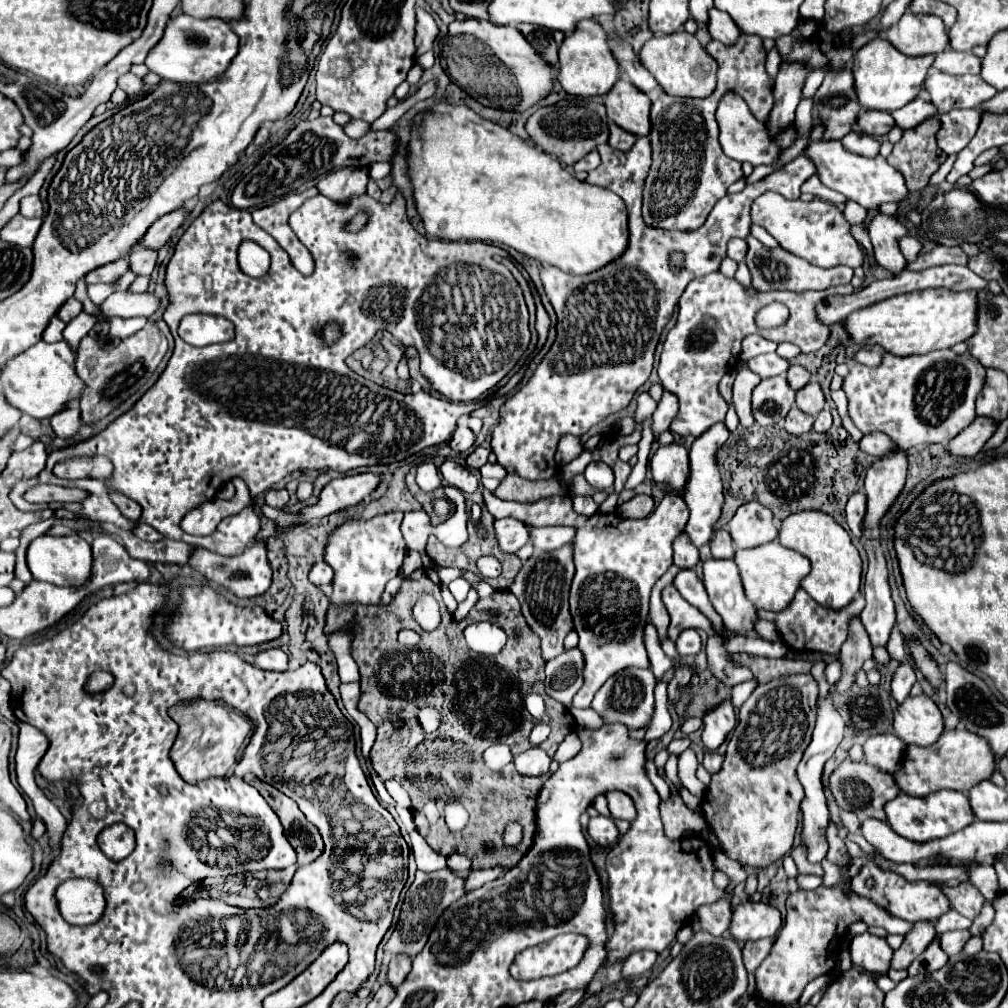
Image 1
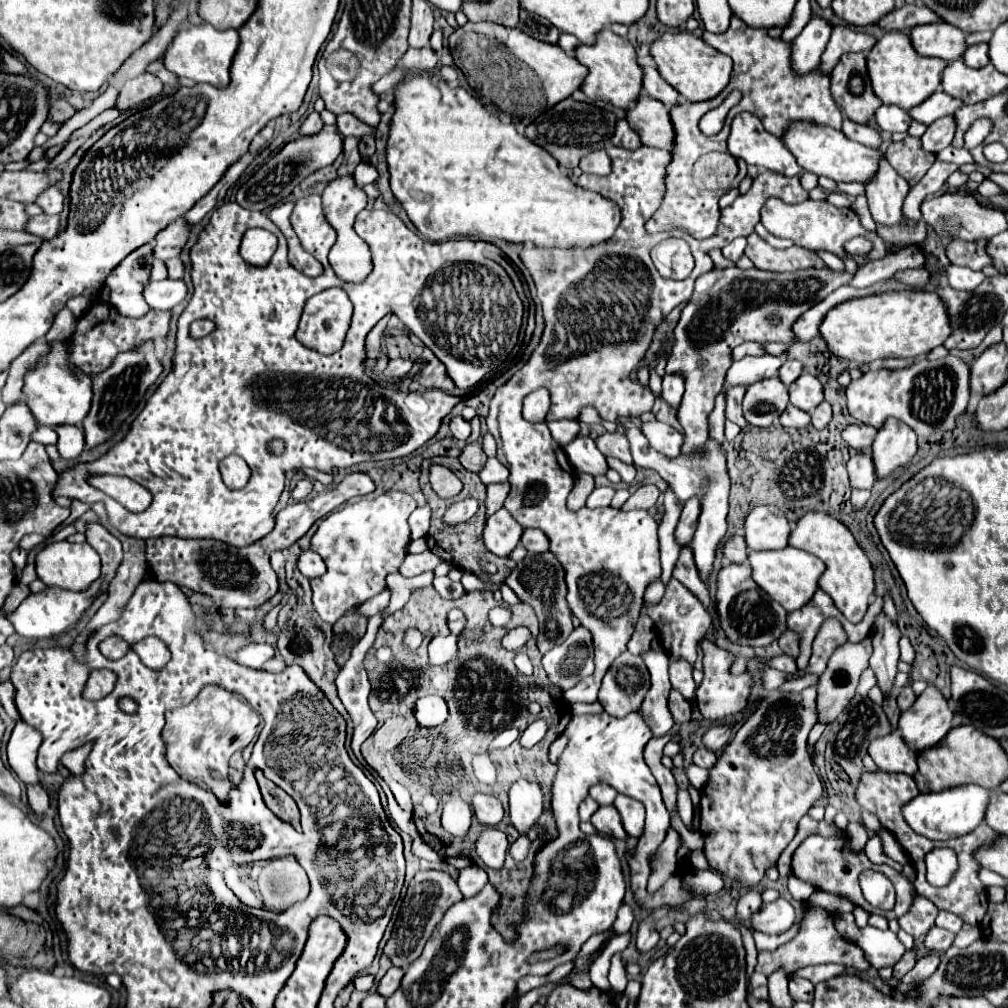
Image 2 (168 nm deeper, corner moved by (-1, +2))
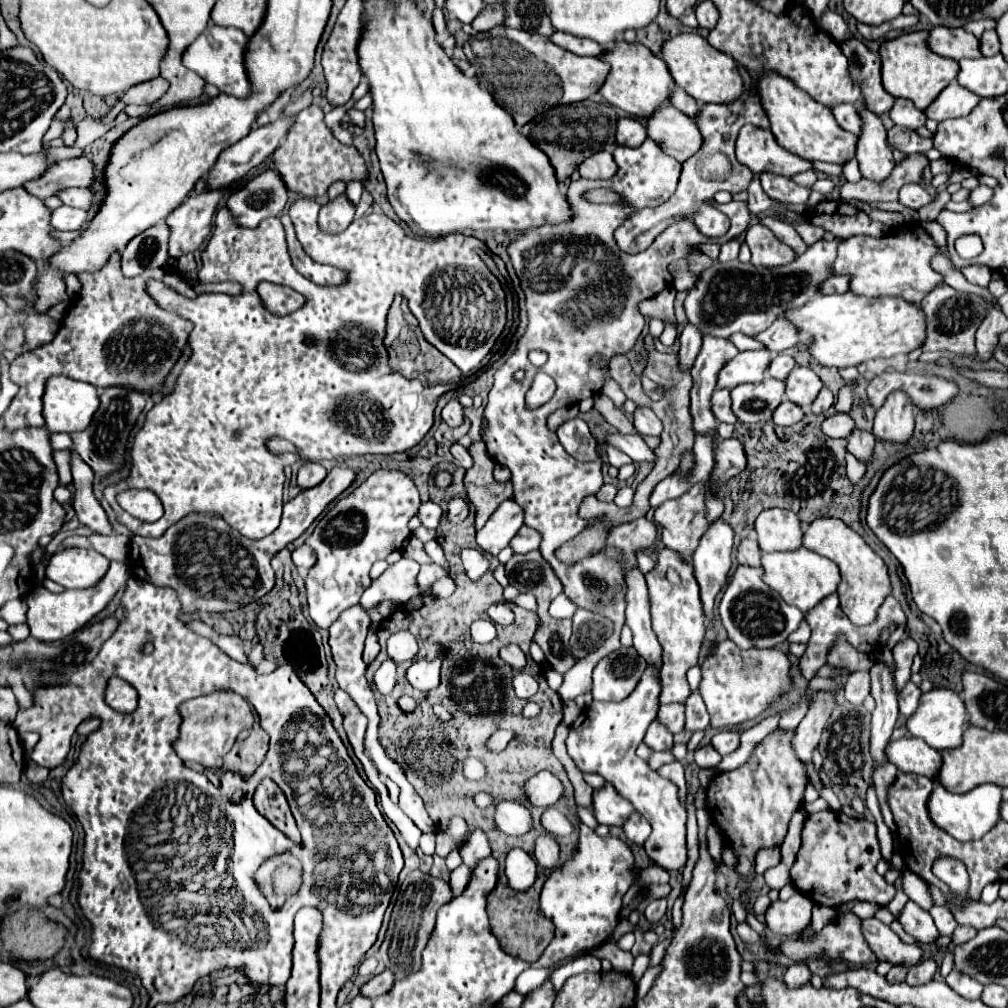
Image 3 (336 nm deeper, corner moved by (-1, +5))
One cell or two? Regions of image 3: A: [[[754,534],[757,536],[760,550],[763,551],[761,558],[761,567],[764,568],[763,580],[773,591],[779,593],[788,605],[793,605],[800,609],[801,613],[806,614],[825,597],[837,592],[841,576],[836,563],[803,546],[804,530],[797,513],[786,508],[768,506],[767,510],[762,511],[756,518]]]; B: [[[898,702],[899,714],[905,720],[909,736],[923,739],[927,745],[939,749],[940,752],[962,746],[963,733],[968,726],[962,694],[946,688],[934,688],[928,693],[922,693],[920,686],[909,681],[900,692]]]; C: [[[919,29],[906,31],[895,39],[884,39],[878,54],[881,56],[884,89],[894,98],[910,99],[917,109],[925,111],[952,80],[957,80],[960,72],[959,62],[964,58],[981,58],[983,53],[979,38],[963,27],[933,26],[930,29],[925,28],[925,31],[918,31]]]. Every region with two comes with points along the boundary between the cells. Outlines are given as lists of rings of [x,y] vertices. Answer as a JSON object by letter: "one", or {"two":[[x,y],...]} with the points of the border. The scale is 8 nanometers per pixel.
{"A":{"two":[[802,546],[791,551],[763,552]]},"B":{"two":[[923,693],[919,697],[918,705],[914,712],[904,719]]},"C":{"two":[[929,29],[927,45],[941,56],[954,58],[958,62]]}}

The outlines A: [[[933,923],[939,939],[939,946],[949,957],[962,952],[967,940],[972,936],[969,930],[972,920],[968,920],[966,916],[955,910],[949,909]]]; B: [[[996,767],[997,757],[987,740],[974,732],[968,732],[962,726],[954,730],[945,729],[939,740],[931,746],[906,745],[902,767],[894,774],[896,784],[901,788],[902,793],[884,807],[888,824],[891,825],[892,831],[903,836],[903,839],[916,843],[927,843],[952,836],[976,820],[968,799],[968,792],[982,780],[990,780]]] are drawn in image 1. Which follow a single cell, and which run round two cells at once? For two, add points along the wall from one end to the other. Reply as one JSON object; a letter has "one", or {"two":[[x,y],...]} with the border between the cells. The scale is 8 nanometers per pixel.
{"A":{"two":[[968,929],[950,929],[937,936]]},"B":{"two":[[902,793],[921,796],[943,788],[965,791],[967,793]]}}

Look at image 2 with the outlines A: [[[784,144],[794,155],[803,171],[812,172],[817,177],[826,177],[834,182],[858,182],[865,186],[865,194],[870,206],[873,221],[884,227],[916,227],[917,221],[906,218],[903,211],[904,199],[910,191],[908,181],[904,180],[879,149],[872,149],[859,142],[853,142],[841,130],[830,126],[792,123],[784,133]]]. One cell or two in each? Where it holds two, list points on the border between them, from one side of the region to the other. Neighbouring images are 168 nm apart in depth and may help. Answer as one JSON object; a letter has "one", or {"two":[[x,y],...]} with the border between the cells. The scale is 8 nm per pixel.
{"A":{"two":[[884,158],[880,162],[877,172],[865,187]]}}

